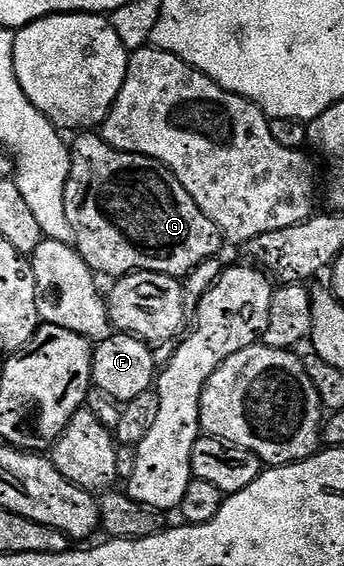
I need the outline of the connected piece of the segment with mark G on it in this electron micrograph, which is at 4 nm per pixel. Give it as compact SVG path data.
M87 130L70 145L71 173L65 186L65 215L73 226L74 247L85 258L92 272L118 278L130 272L160 272L166 276L186 278L205 258L220 255L219 228L189 198L189 190L163 164L153 158L122 152L109 146L102 135Z

